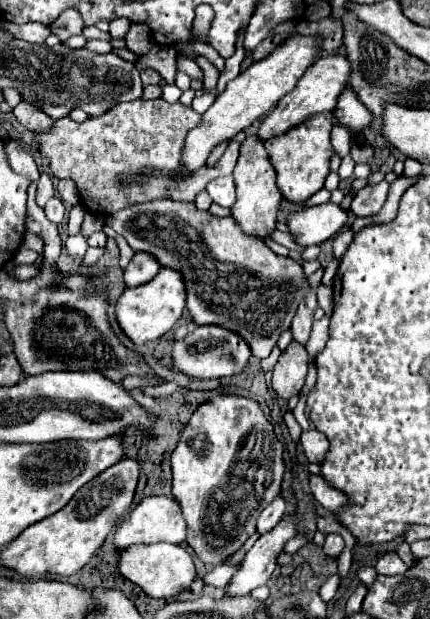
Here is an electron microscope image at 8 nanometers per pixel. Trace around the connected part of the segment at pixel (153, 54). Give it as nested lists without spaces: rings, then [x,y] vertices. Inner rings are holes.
[[[155,46],[151,48],[145,56],[139,58],[141,64],[135,64],[139,70],[143,70],[143,66],[157,70],[165,82],[173,82],[175,70],[177,70],[177,62],[175,62],[175,48],[161,48]]]

